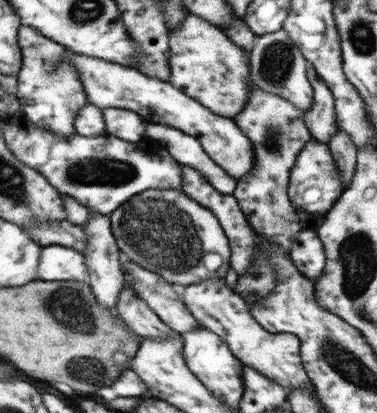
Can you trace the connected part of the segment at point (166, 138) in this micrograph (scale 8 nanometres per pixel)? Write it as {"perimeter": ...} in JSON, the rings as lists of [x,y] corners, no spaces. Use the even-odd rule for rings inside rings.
{"perimeter":[[[147,122],[144,138],[158,142],[180,165],[200,172],[219,193],[233,194],[237,181],[208,158],[194,137],[166,125]]]}

